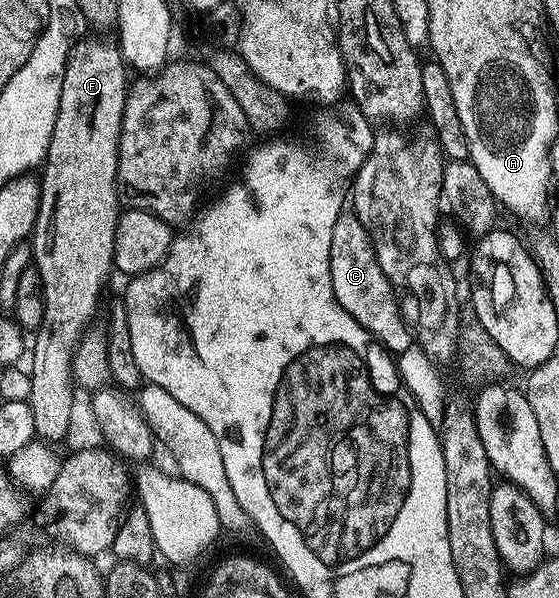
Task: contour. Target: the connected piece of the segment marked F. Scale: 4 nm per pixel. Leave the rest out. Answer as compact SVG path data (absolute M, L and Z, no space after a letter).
M88 39L75 43L71 53L67 55L60 87L60 107L56 111L56 123L52 127L46 160L40 169L42 194L32 234L32 263L40 271L42 326L39 327L38 334L32 337L34 362L28 366L31 379L29 403L35 434L49 443L64 440L70 429L70 416L74 413L74 389L76 390L72 374L73 354L87 328L86 323L98 307L102 284L105 283L106 276L112 273L114 264L114 236L120 212L118 140L128 88L126 73L128 74L128 66L123 61L122 50L117 44L109 45L106 41Z

